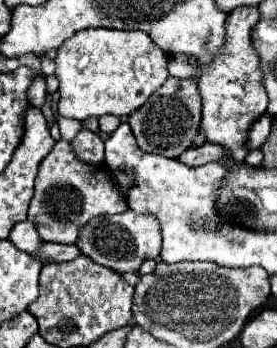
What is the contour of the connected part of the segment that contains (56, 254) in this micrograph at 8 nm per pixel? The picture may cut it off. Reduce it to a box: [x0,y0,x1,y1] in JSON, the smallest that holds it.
[35,244,81,264]

